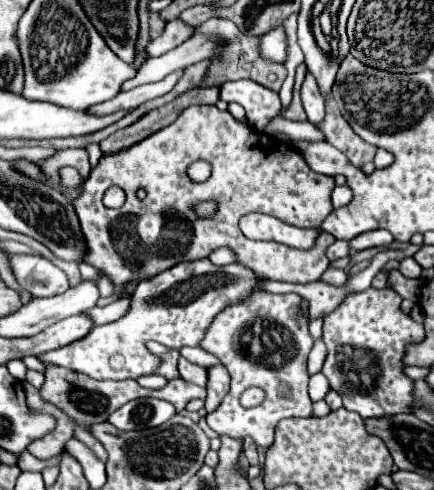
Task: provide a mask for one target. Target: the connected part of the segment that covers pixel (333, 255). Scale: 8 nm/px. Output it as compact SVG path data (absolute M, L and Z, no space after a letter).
M335 240L329 250L327 250L327 258L329 260L337 260L337 258L347 258L349 256L349 244L345 240Z

